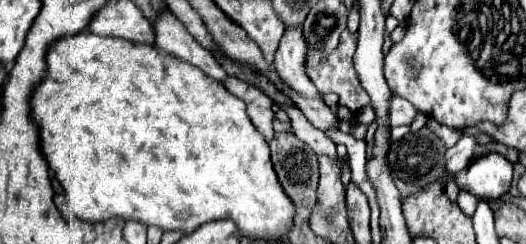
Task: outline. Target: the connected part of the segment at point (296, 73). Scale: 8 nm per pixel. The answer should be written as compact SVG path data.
M286 27L276 49L274 67L284 83L288 83L288 87L292 87L294 91L300 91L300 95L322 97L316 87L312 87L312 83L304 79L304 51L306 41L302 35L302 27Z

